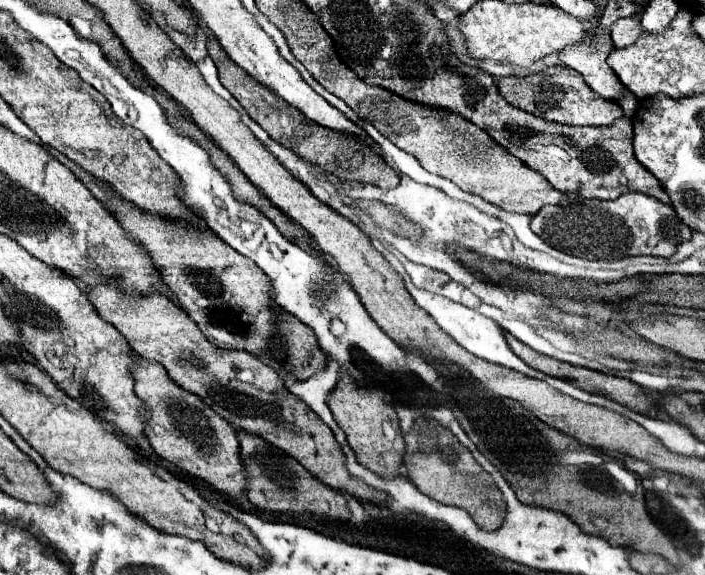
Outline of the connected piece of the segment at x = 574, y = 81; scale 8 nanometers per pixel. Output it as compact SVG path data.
M545 66L541 72L517 78L517 76L505 76L497 80L499 92L503 94L509 104L531 112L535 116L541 116L551 122L559 124L573 124L573 126L609 126L617 118L623 116L621 108L613 100L605 100L597 96L577 72L569 66Z

